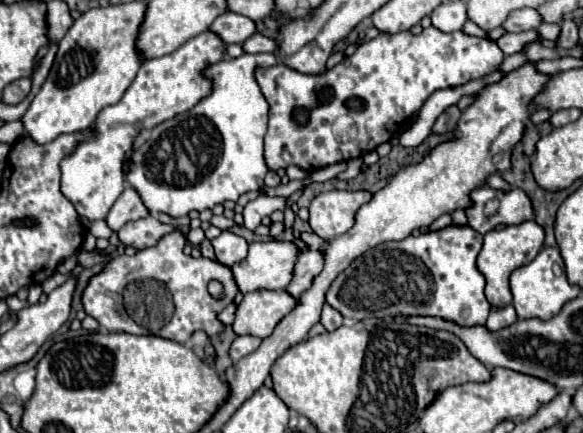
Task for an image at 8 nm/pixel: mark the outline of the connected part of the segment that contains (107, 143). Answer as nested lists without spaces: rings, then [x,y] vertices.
[[[201,32],[179,46],[173,54],[145,60],[133,80],[125,90],[123,98],[101,110],[95,122],[89,126],[91,136],[75,146],[75,150],[65,156],[59,164],[61,168],[61,192],[75,206],[75,210],[87,220],[103,220],[125,188],[123,164],[127,154],[131,154],[137,136],[181,112],[191,110],[201,98],[211,92],[211,82],[201,76],[201,72],[219,62],[225,56],[225,44],[213,32]]]

